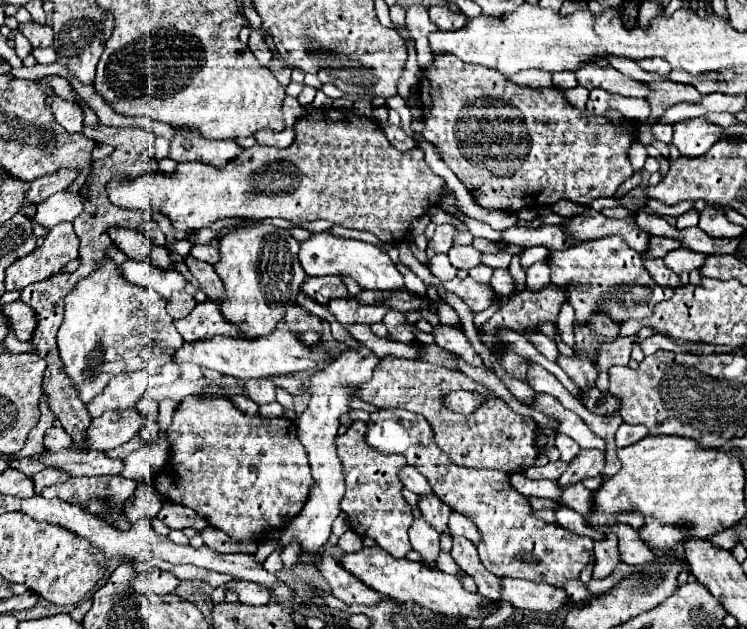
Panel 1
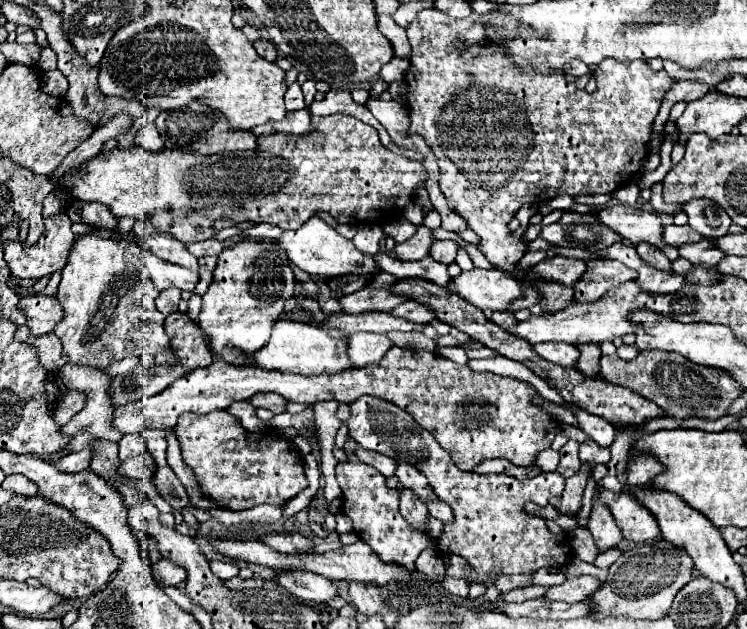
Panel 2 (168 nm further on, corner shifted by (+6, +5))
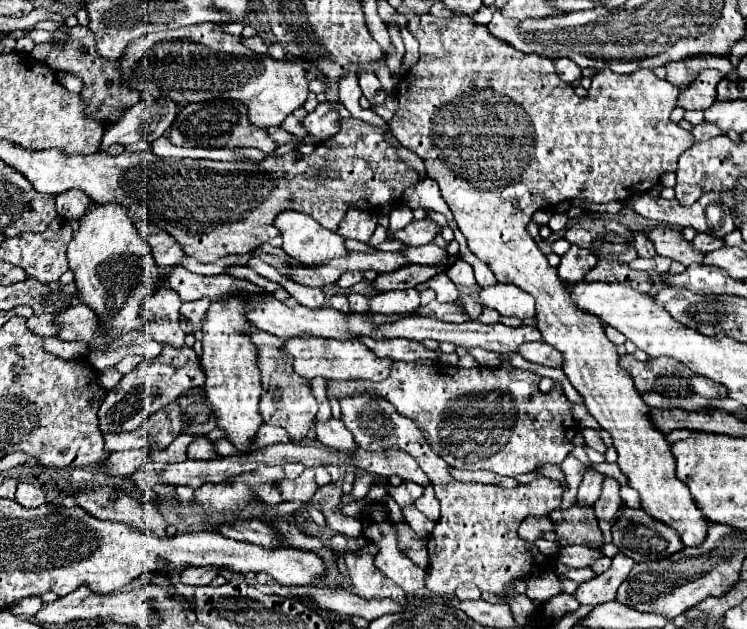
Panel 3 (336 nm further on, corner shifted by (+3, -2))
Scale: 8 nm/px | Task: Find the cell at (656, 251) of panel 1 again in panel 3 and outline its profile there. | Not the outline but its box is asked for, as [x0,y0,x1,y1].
[691,234,723,252]

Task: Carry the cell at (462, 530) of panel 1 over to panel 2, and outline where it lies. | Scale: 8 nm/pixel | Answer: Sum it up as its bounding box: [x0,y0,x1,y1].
[426,501,452,523]

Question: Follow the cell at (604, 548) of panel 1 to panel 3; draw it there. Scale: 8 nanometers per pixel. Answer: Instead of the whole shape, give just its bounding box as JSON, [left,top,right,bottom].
[593,478,623,544]

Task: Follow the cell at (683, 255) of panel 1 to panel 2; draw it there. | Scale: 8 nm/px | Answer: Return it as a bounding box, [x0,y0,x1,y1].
[680,239,724,267]

